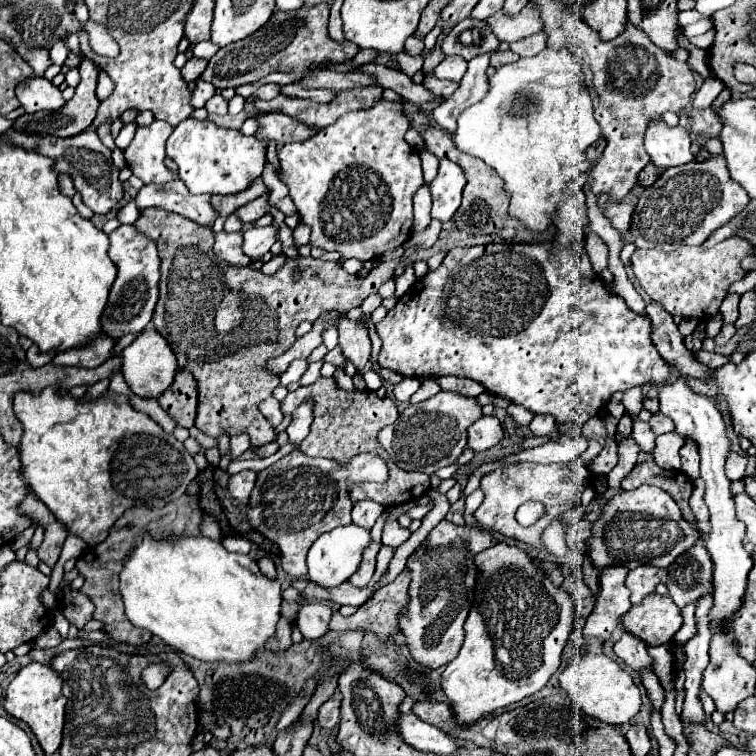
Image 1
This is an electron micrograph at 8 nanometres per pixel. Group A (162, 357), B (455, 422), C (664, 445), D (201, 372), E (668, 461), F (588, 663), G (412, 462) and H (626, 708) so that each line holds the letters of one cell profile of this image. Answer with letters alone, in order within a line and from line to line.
A
B G
C E
D
F H

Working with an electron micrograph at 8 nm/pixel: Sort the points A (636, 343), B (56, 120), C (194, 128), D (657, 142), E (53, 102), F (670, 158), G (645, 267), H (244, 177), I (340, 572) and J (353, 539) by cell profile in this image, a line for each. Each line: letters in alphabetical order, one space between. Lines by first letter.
A
B
C H
D F
E
G
I J

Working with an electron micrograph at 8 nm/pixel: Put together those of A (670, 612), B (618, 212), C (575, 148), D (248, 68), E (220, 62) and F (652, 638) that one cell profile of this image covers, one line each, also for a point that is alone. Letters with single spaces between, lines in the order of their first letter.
A F
B
C
D E

